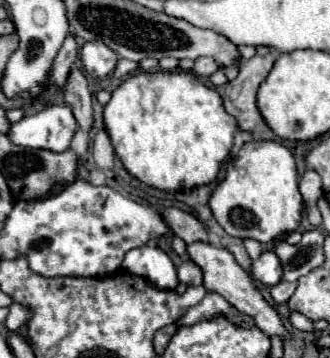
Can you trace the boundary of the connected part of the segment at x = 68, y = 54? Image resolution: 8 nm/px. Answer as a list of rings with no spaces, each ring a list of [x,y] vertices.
[[[67,36],[67,40],[63,42],[59,54],[53,60],[51,74],[49,74],[51,76],[51,84],[55,84],[57,88],[63,88],[65,86],[67,76],[69,76],[69,70],[75,64],[75,58],[77,58],[77,44],[75,44],[73,36]]]

